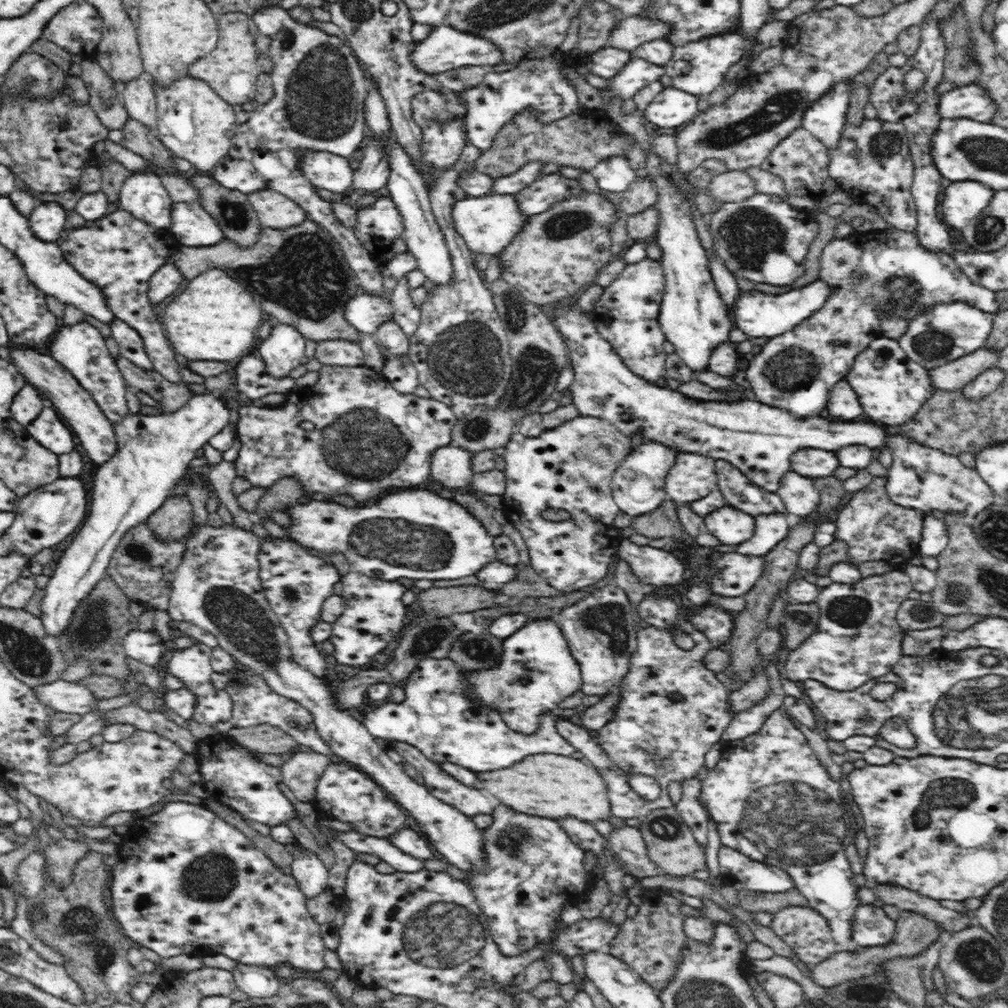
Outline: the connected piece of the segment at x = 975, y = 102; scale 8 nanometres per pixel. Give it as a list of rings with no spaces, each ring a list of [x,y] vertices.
[[[968,84],[956,87],[942,95],[938,104],[940,119],[967,117],[971,120],[989,123],[996,118],[996,102],[984,86]]]

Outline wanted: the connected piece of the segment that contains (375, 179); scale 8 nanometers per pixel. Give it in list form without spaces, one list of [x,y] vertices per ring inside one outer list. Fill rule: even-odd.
[[[371,140],[362,149],[364,156],[360,161],[360,168],[354,173],[353,184],[349,190],[354,195],[380,190],[389,180],[388,159],[384,158],[384,151],[380,151],[380,143]]]

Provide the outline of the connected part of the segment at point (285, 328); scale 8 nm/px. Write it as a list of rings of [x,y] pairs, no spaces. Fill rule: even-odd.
[[[276,324],[271,328],[271,333],[264,339],[261,339],[257,348],[256,355],[264,361],[265,370],[273,378],[281,379],[290,385],[289,372],[296,366],[300,366],[300,360],[304,358],[305,337],[288,324]]]

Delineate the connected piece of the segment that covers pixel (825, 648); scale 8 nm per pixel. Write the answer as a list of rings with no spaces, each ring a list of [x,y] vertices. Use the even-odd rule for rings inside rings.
[[[895,568],[882,576],[862,578],[856,584],[839,584],[833,582],[823,588],[815,603],[819,606],[819,619],[816,632],[813,632],[796,650],[786,658],[781,671],[788,679],[816,680],[836,691],[852,691],[872,679],[878,679],[891,671],[903,659],[903,638],[905,631],[898,624],[896,615],[902,602],[908,600],[908,594],[914,586],[904,570]]]

